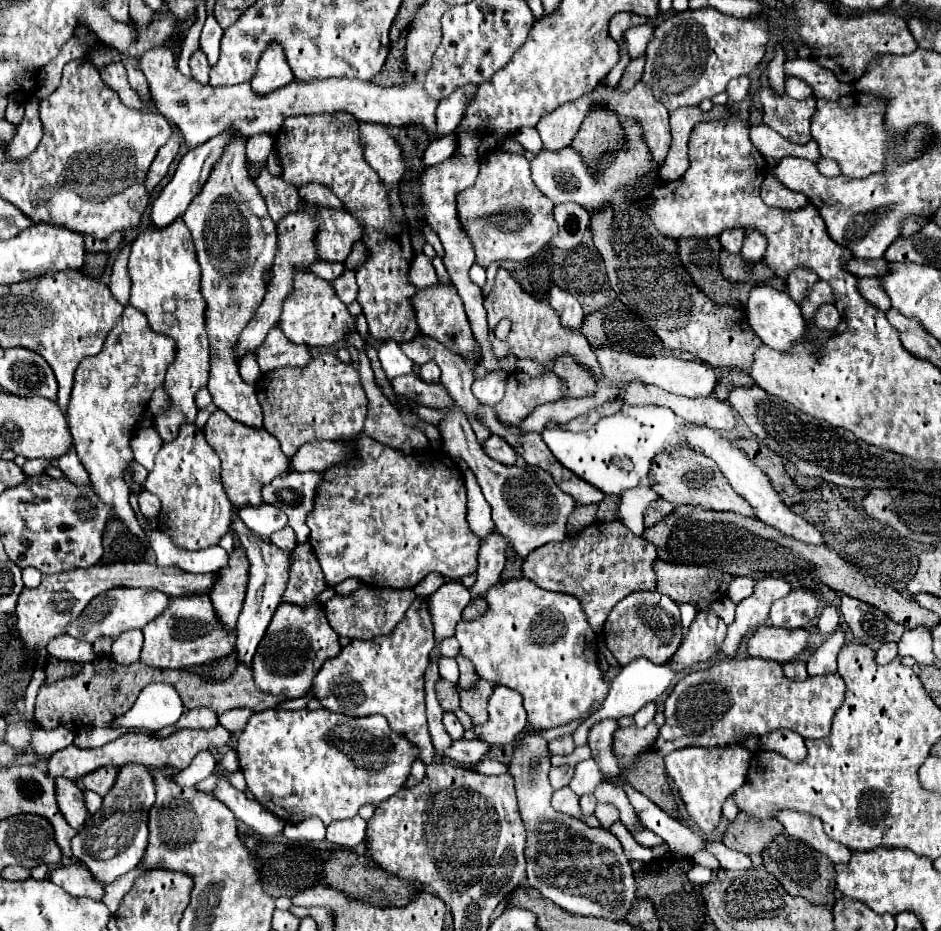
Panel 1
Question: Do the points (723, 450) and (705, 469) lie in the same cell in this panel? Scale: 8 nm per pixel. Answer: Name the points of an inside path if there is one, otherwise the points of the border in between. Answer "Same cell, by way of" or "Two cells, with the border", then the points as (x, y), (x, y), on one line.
Two cells, with the border (682, 446), (699, 450), (701, 453), (712, 458), (713, 461), (716, 461), (724, 476), (729, 480), (729, 485), (732, 485), (732, 488), (749, 503)

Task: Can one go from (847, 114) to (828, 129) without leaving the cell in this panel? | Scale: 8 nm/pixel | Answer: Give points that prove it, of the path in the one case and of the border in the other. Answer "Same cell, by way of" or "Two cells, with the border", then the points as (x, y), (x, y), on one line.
Same cell, by way of (838, 122)

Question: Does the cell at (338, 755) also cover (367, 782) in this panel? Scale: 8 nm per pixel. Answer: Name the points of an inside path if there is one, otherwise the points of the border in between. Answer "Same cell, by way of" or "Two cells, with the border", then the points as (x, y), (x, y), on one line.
Same cell, by way of (356, 781)

